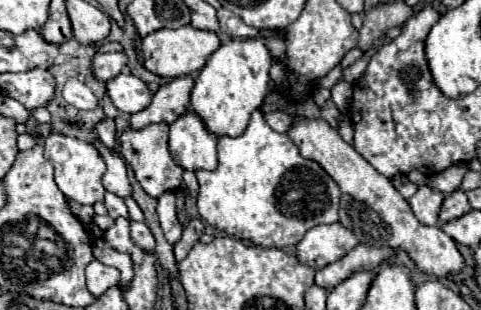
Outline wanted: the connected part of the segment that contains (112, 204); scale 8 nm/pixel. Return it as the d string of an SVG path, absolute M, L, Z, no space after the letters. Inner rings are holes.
M111 192L105 194L105 206L107 206L107 212L109 212L109 216L111 216L113 220L117 220L119 216L129 220L129 210L127 210L125 202L123 202L121 198L117 198L115 194L111 194Z

